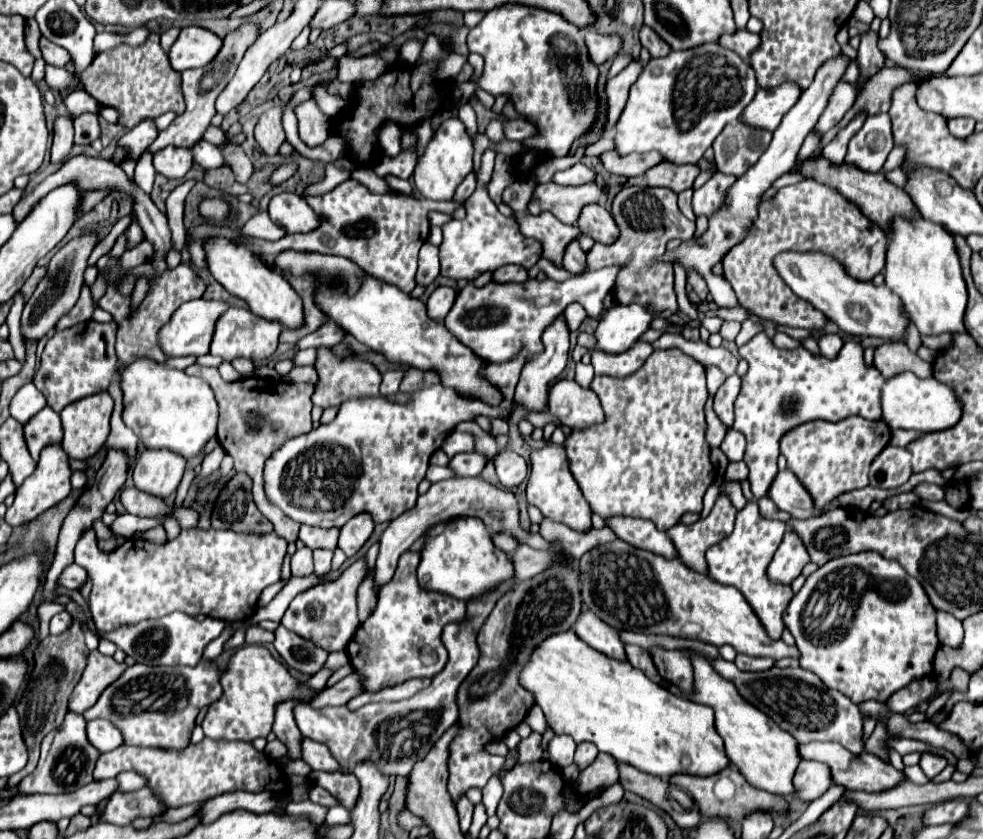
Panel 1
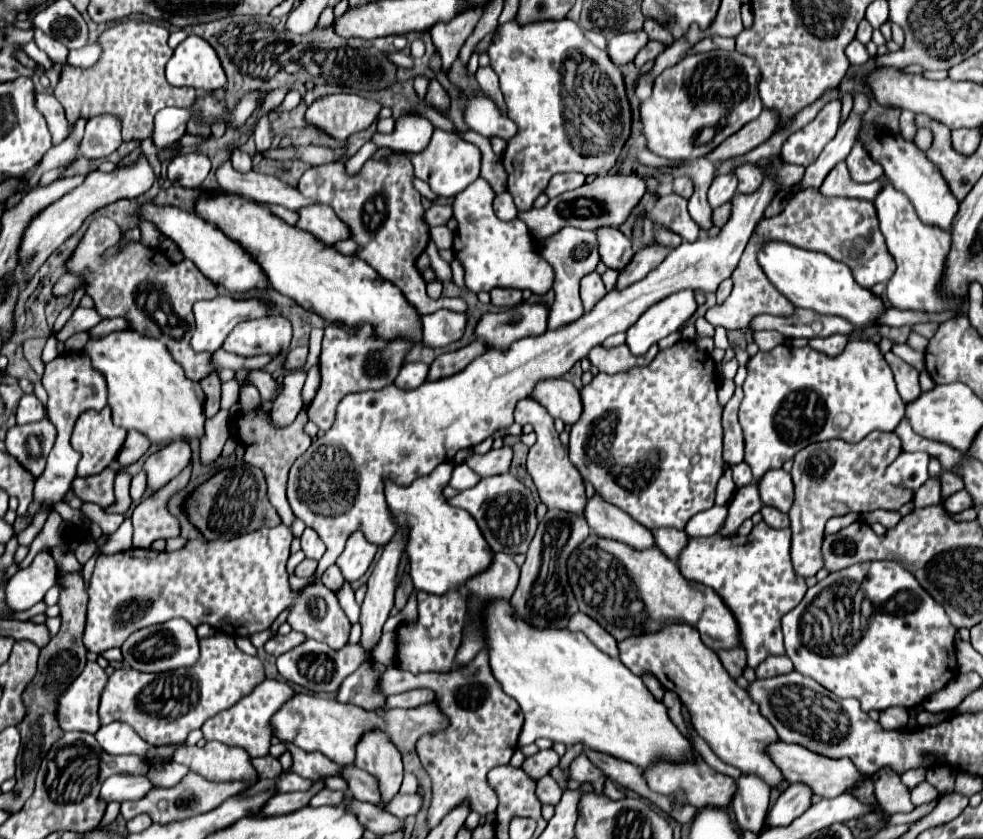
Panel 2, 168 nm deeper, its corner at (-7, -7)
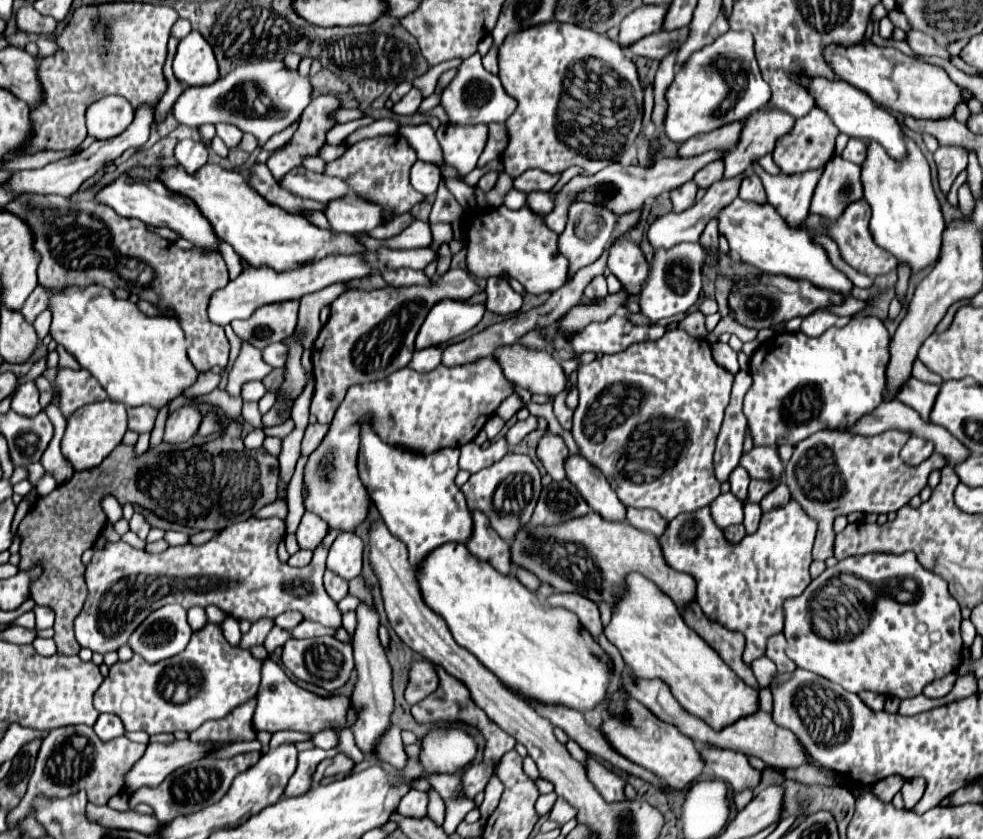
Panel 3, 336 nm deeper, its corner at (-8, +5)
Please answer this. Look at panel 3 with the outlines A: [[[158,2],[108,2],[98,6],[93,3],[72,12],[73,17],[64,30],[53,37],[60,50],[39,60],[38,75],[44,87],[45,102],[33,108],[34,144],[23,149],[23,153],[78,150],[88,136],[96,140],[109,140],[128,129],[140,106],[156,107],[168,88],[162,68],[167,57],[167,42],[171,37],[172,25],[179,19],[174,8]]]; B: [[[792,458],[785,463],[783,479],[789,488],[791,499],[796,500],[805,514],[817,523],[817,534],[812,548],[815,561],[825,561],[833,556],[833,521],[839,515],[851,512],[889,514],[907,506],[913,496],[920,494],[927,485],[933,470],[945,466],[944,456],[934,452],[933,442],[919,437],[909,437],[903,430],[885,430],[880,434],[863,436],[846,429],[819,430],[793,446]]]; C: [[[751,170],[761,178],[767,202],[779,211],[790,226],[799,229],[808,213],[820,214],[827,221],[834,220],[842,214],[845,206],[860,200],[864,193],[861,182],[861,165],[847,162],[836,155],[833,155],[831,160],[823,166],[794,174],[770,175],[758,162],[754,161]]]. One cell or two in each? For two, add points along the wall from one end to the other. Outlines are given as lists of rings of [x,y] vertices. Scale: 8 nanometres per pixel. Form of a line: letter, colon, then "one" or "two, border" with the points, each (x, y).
A: two, border (135, 110), (118, 93), (109, 93), (100, 97), (90, 103), (84, 113), (88, 135)
B: two, border (909, 437), (901, 447), (898, 455), (905, 464), (910, 466), (919, 464), (934, 452)
C: two, border (825, 165), (814, 188), (809, 212)

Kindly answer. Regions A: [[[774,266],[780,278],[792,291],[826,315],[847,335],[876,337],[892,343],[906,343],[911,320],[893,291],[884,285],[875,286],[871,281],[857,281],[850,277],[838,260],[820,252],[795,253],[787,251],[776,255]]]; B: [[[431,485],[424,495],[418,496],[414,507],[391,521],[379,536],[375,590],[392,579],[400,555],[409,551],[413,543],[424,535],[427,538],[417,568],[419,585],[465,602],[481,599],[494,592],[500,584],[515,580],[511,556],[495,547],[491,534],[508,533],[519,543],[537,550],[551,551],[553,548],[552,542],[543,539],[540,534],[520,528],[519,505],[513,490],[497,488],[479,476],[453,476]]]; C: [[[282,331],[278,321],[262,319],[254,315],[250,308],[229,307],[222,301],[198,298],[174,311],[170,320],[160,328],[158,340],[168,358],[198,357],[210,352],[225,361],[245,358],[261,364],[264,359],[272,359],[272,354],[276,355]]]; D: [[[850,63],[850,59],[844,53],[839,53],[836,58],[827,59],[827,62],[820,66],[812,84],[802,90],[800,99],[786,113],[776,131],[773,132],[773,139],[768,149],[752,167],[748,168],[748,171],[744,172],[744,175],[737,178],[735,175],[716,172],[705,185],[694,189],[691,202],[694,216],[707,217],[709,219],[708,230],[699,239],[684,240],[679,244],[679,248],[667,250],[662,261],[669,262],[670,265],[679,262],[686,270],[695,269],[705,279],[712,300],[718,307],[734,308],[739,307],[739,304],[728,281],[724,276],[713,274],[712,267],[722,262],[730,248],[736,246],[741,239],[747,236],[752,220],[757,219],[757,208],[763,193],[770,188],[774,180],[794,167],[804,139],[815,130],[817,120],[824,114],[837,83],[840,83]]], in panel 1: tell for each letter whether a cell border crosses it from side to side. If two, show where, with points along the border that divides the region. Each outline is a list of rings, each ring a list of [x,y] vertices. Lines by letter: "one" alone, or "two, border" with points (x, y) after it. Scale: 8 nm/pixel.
A: one
B: two, border (491, 533), (477, 516), (462, 515), (438, 522), (426, 534)
C: two, border (229, 307), (215, 321), (208, 347), (209, 351)
D: two, border (737, 178), (728, 188), (721, 207), (709, 220)

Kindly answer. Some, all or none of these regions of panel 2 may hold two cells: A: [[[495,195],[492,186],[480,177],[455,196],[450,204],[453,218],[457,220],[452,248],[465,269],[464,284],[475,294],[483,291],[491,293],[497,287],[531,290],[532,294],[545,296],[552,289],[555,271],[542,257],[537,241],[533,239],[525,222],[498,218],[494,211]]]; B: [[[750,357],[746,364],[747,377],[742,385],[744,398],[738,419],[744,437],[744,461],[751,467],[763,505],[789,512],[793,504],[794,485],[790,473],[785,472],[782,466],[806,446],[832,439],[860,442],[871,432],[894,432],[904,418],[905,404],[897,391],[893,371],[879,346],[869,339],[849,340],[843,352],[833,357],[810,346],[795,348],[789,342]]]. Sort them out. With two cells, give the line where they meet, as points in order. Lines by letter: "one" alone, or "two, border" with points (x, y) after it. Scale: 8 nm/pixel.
A: one
B: two, border (781, 468), (769, 469), (758, 480), (758, 483)

